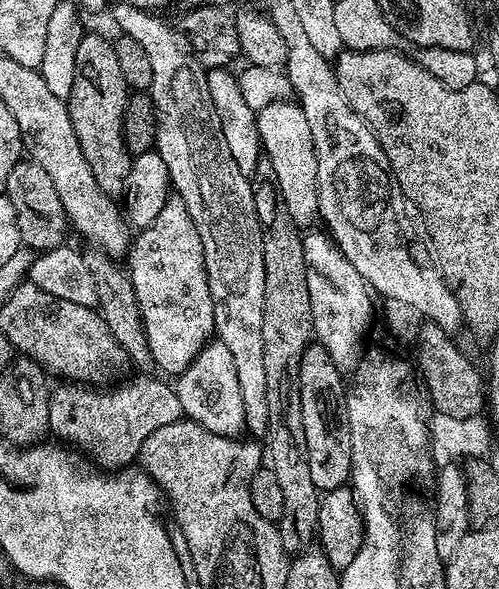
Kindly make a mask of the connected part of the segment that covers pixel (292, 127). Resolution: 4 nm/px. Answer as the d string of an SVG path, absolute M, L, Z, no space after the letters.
M291 99L269 103L257 113L257 131L263 153L269 163L273 163L273 171L277 171L277 187L289 215L299 223L316 220L319 217L317 151L309 131L309 122L305 120L305 111Z

